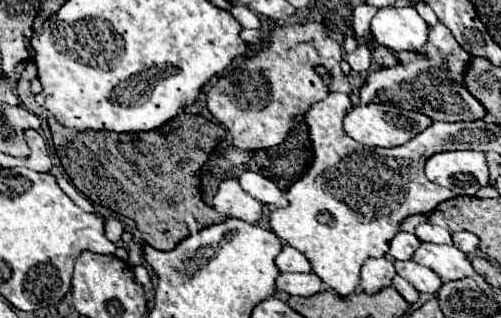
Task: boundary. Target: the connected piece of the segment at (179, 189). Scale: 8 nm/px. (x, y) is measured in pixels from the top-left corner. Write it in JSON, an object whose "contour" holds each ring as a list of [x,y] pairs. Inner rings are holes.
{"contour":[[[21,77],[17,83],[17,93],[21,103],[35,115],[41,115],[47,119],[53,143],[57,149],[57,155],[63,163],[63,169],[75,183],[75,187],[85,193],[95,205],[109,207],[111,211],[125,215],[135,221],[141,237],[159,251],[171,251],[177,243],[181,243],[191,233],[197,233],[213,223],[219,223],[225,219],[225,215],[217,213],[213,207],[205,205],[199,193],[199,169],[205,165],[209,157],[207,147],[215,147],[217,141],[223,139],[223,125],[213,123],[201,115],[177,115],[177,129],[171,131],[145,131],[145,133],[115,133],[112,131],[73,131],[63,127],[49,111],[45,111],[31,93],[29,79]]]}

